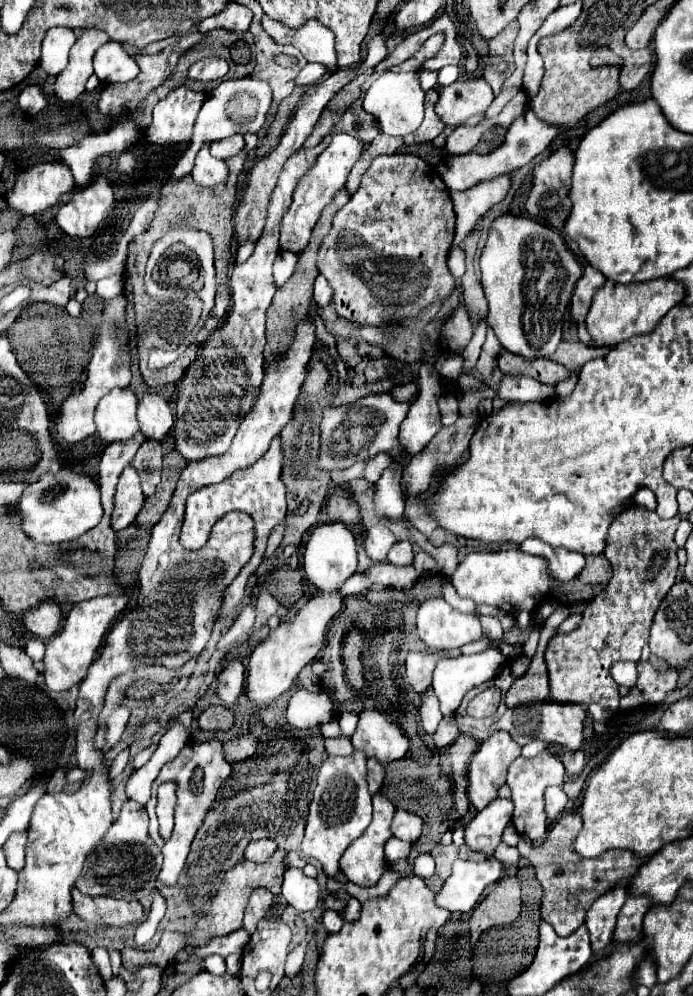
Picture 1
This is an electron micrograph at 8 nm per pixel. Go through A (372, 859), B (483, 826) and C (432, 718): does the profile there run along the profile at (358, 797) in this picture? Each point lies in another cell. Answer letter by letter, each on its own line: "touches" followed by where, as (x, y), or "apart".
A: touches (359, 836)
B: apart
C: apart

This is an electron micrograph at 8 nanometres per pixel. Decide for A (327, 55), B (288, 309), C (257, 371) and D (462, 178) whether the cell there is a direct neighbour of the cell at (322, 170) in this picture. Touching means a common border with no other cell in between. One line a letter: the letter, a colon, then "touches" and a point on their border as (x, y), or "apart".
A: apart
B: touches (319, 218)
C: touches (308, 170)
D: apart

